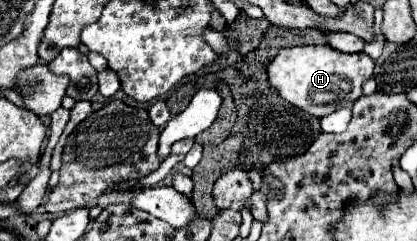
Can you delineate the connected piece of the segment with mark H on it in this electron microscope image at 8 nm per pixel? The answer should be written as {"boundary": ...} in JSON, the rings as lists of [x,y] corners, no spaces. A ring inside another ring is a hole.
{"boundary":[[[298,46],[282,48],[266,68],[268,82],[292,106],[322,118],[338,108],[350,108],[362,96],[364,80],[372,78],[374,62],[362,52],[346,56],[330,46]]]}

